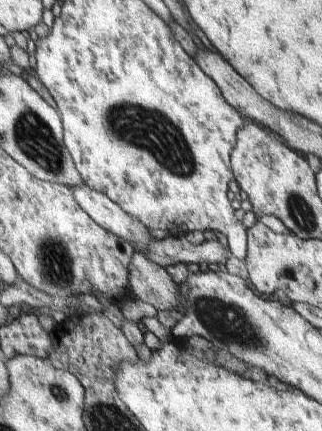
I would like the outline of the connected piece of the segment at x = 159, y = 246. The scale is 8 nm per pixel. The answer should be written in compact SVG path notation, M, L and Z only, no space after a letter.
M171 235L166 239L153 241L149 243L147 256L154 260L155 263L163 267L175 265L175 263L187 263L193 268L224 268L229 261L229 257L233 257L228 246L223 247L217 240L204 240L200 244L191 244L185 239L185 236L177 237Z

